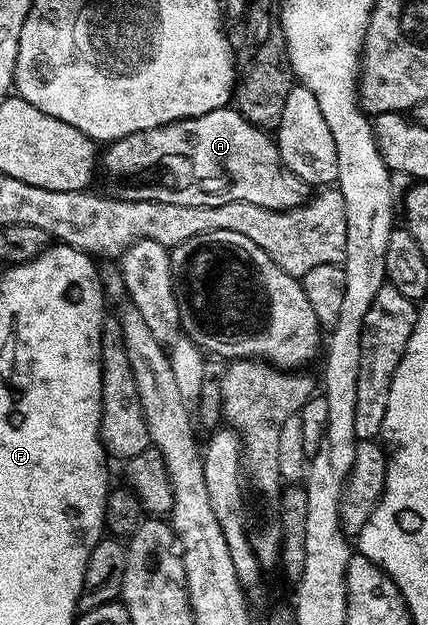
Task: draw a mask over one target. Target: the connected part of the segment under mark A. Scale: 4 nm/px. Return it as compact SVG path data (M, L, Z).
M225 108L206 112L202 116L194 116L186 120L171 122L158 128L150 128L142 132L134 132L122 136L116 142L107 143L103 147L98 158L98 170L104 174L103 188L111 197L122 201L154 201L162 204L190 204L191 206L217 206L218 204L230 204L231 202L245 202L246 204L258 204L258 208L270 208L271 210L284 210L284 170L280 166L284 163L280 155L280 149L276 146L273 135L269 131L262 130L254 124L246 121L240 115L239 109Z

